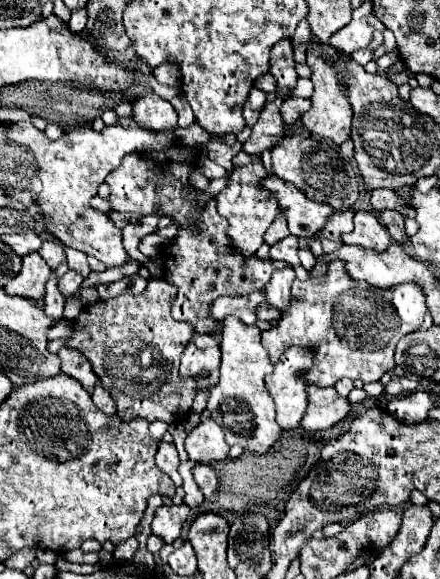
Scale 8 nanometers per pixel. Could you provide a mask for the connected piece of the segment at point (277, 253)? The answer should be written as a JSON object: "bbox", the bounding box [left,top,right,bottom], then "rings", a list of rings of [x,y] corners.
{"bbox":[270,235,298,265],"rings":[[[288,235],[274,247],[270,247],[270,257],[276,261],[286,261],[290,265],[298,265],[298,237]]]}

